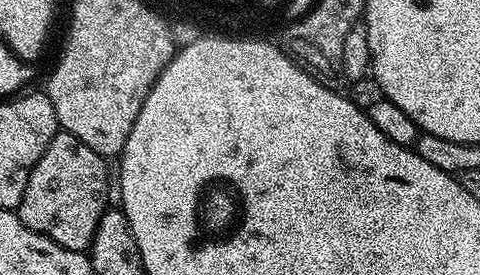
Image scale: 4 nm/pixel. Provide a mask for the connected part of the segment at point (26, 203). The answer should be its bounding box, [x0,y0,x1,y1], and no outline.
[18,131,110,252]

